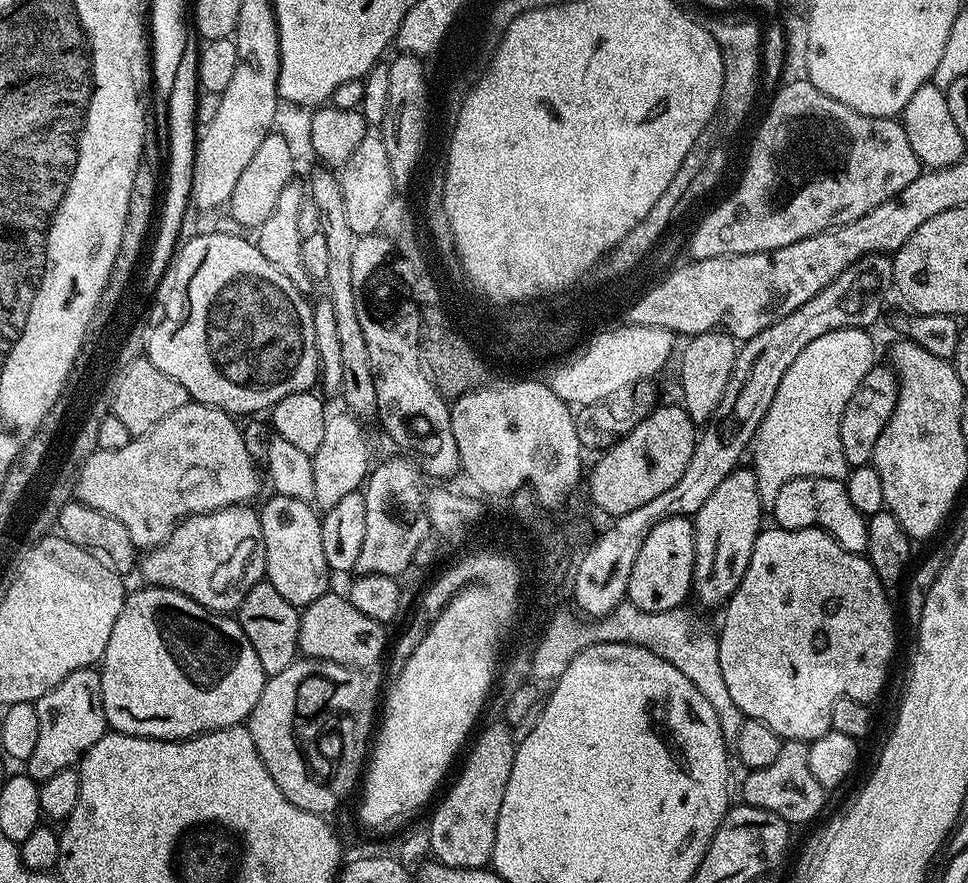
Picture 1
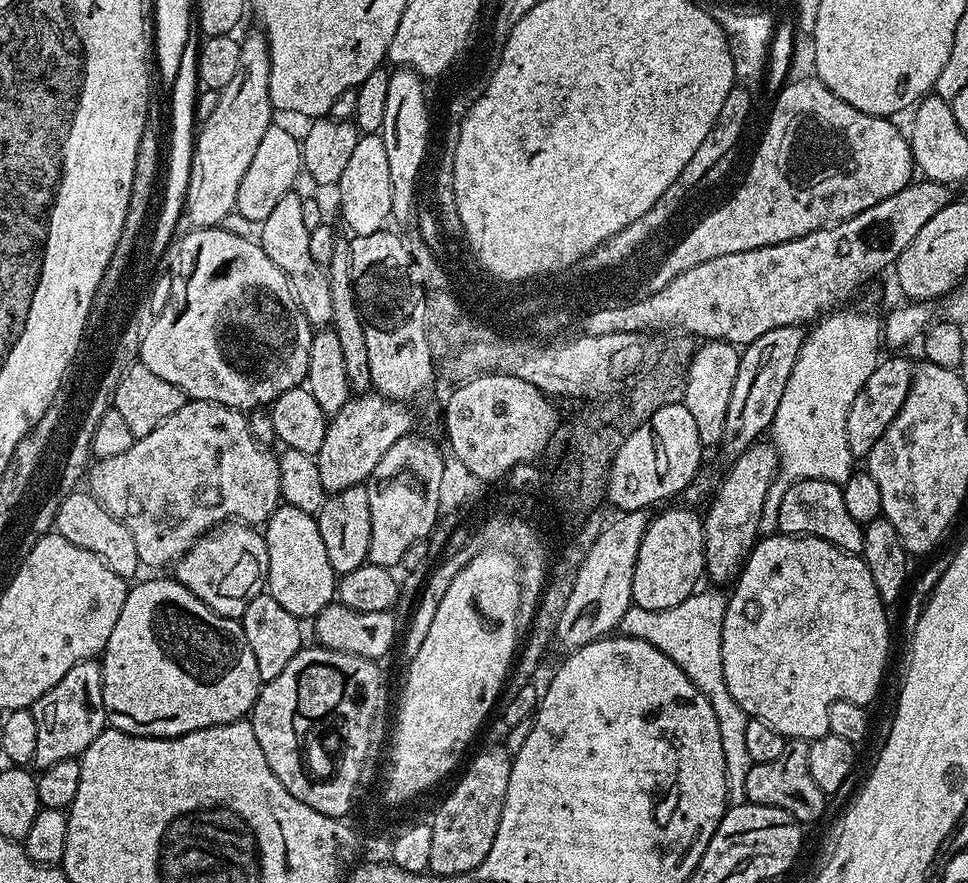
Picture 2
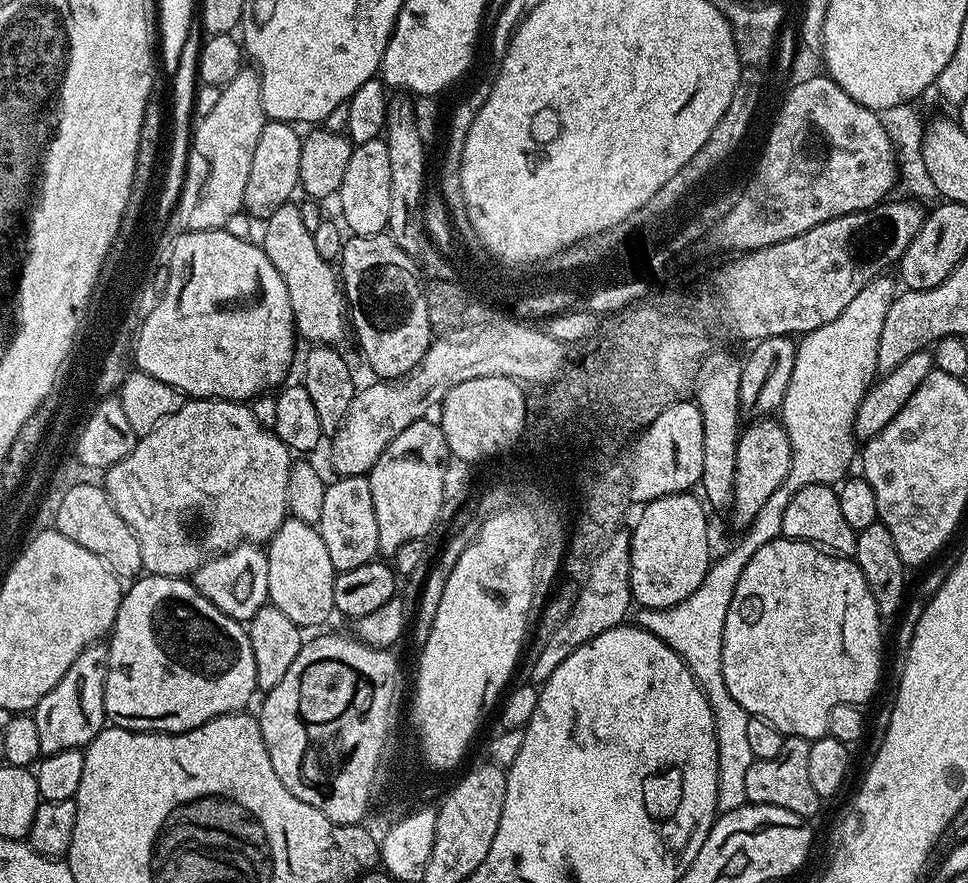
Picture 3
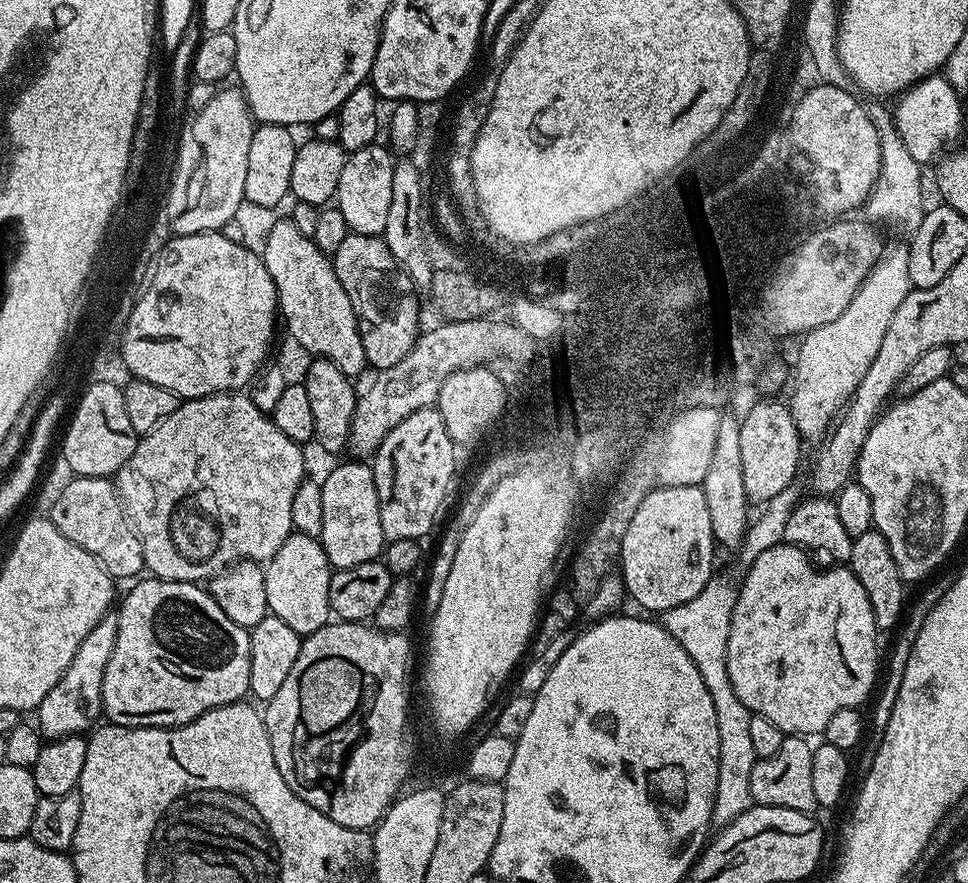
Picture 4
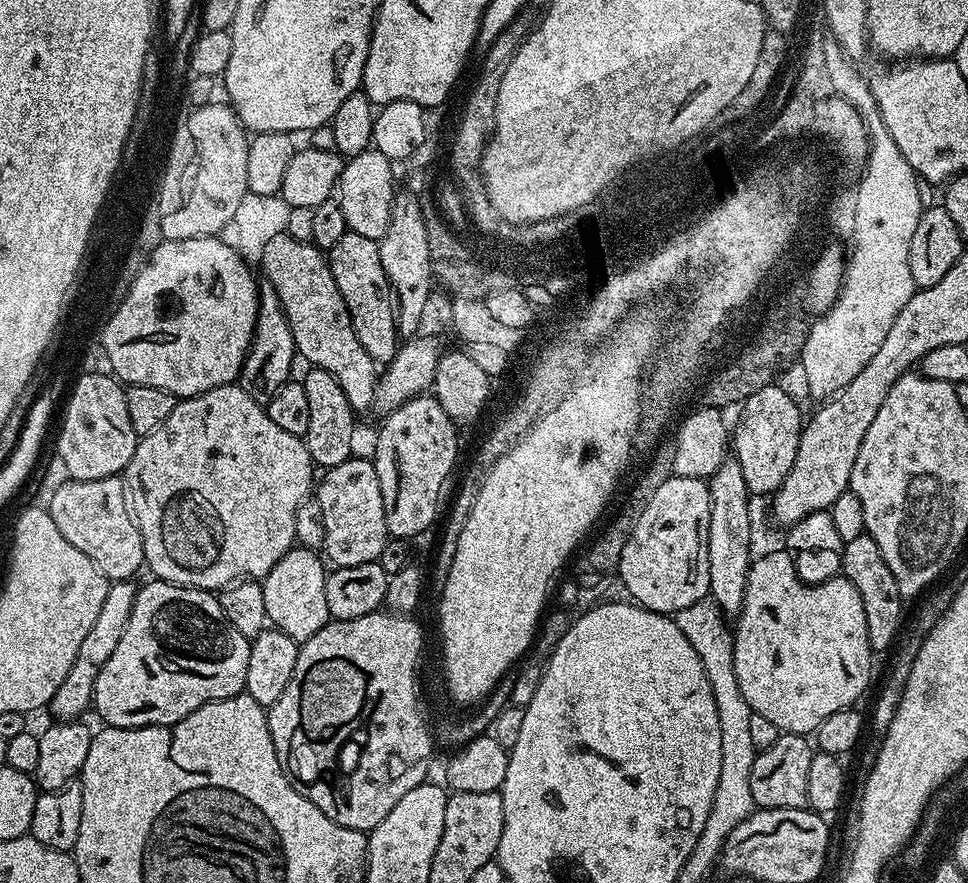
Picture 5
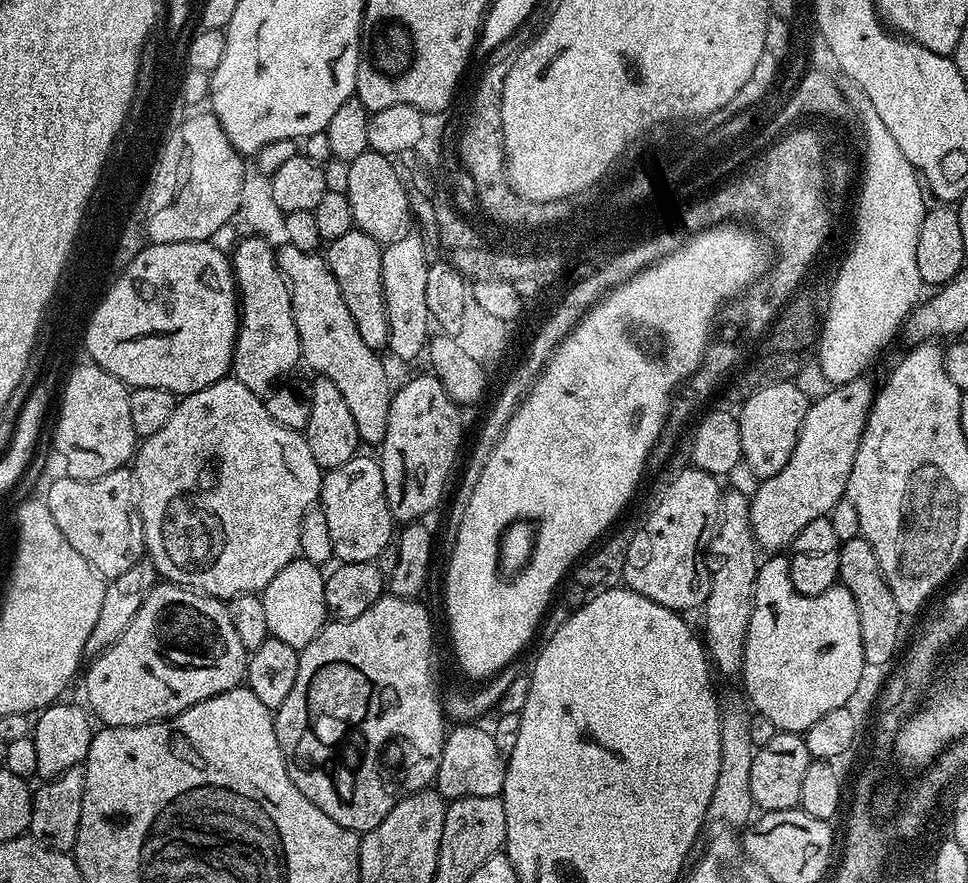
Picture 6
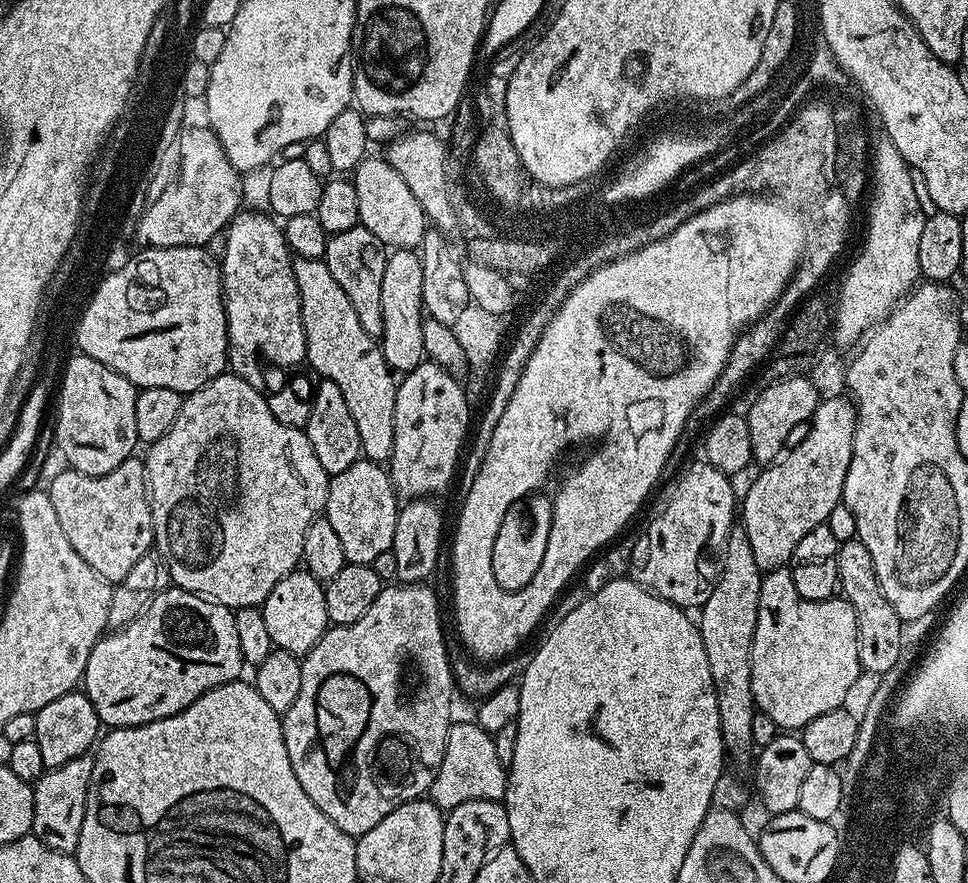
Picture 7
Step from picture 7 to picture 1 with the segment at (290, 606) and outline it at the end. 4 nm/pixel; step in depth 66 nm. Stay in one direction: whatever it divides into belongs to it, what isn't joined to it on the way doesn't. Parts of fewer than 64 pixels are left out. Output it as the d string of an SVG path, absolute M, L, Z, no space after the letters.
M275 494L269 497L258 508L266 550L264 574L267 583L272 584L274 590L278 590L282 598L286 598L286 602L303 610L310 602L322 598L330 588L330 569L326 562L326 553L322 551L321 517L309 501Z

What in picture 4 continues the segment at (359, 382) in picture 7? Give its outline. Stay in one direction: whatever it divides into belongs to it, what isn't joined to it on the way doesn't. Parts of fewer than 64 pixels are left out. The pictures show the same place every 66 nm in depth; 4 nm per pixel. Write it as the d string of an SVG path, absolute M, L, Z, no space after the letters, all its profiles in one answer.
M278 218L266 238L262 259L276 287L283 327L288 327L297 346L305 348L309 357L334 362L350 378L367 369L369 362L366 350L362 350L354 306L350 306L350 298L346 298L346 290L338 282L329 253L318 250L312 237L302 234L290 218Z

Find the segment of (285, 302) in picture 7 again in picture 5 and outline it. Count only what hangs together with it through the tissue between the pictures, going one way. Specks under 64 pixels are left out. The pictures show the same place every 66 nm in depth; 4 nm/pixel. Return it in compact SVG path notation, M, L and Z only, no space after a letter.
M271 286L265 287L260 294L260 313L256 319L256 333L252 335L252 344L248 347L248 353L240 371L239 386L242 390L246 390L246 394L250 394L250 398L254 398L254 402L267 406L270 398L274 398L274 394L278 394L278 390L282 390L282 386L287 384L293 375L292 363L295 360L298 360L298 353L294 334L290 334L290 322L286 318L279 298L276 297L275 289Z

